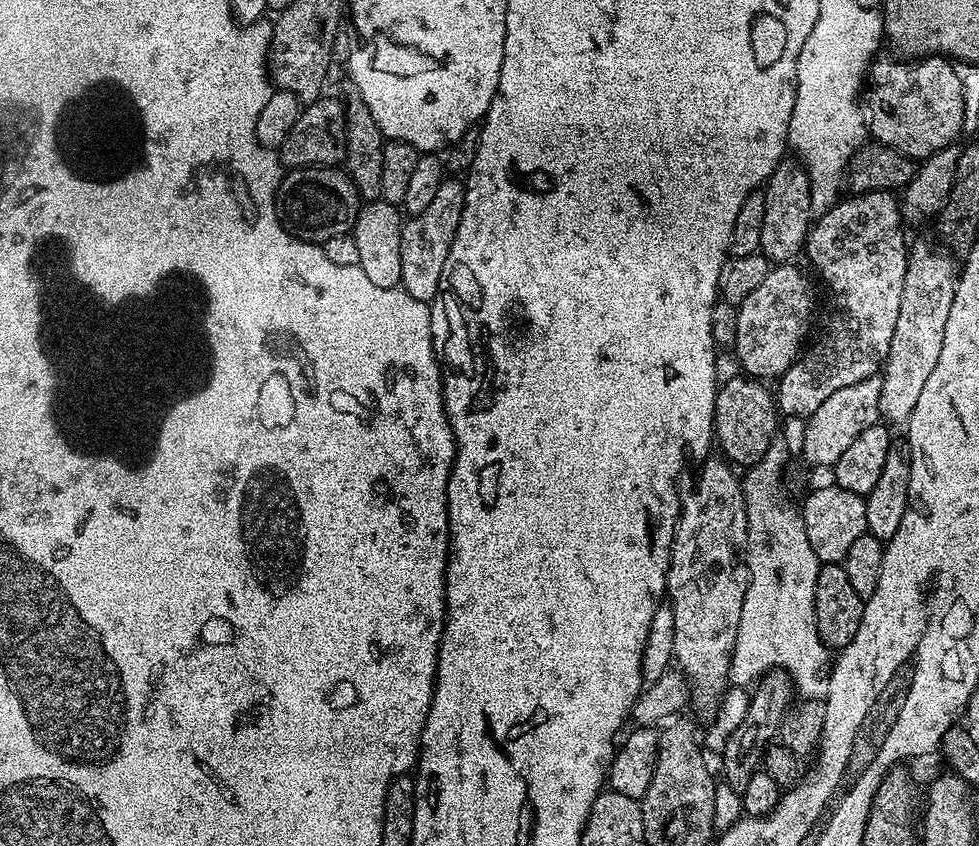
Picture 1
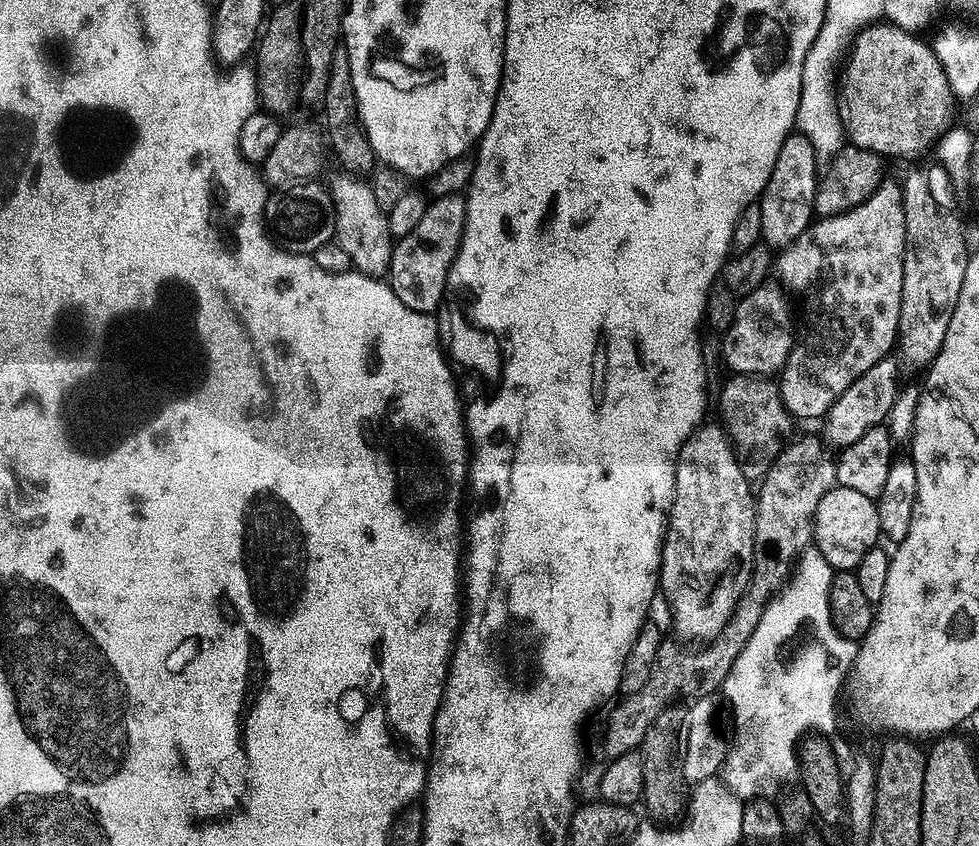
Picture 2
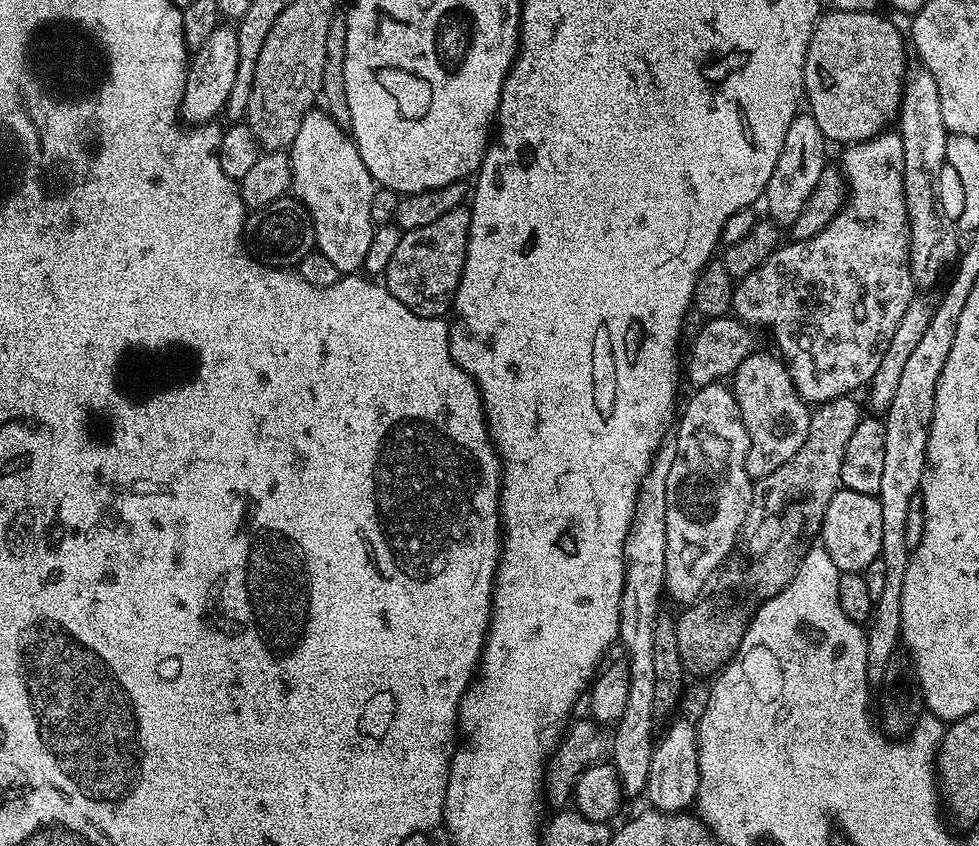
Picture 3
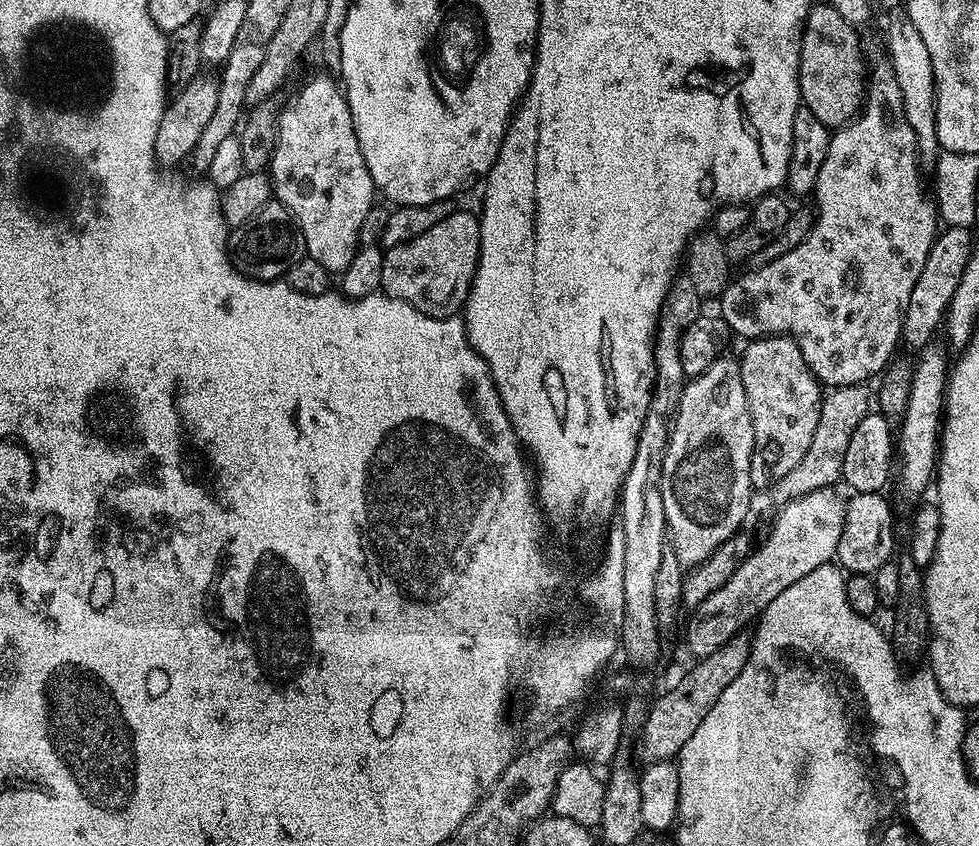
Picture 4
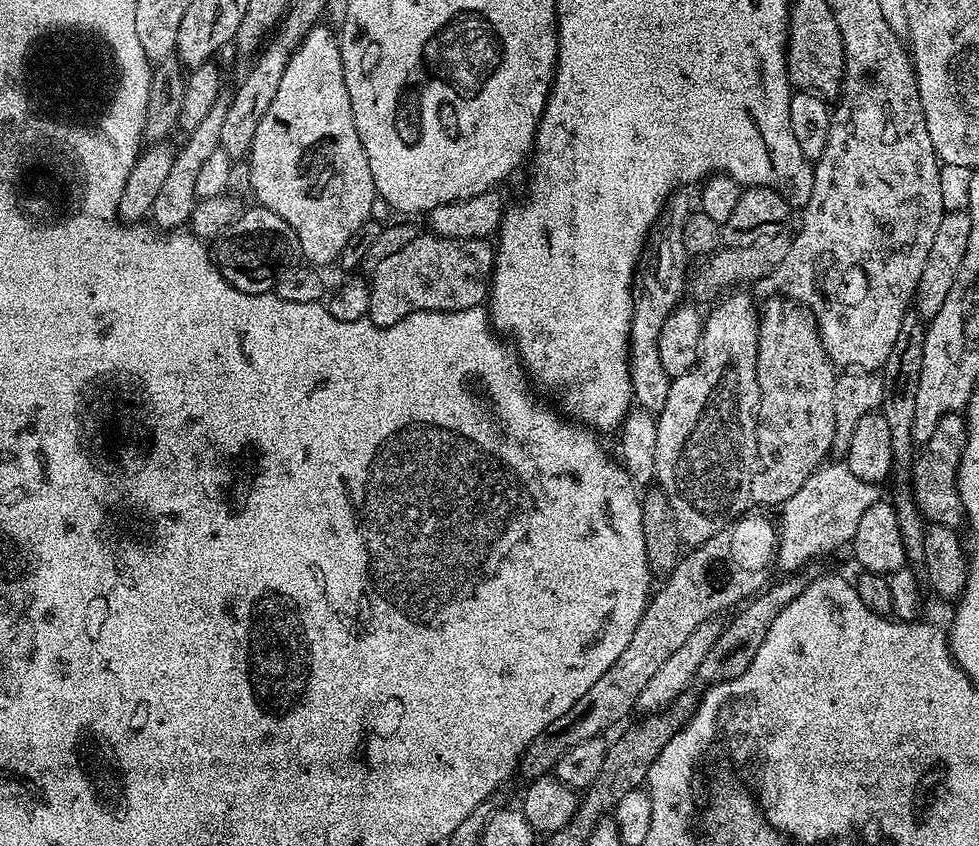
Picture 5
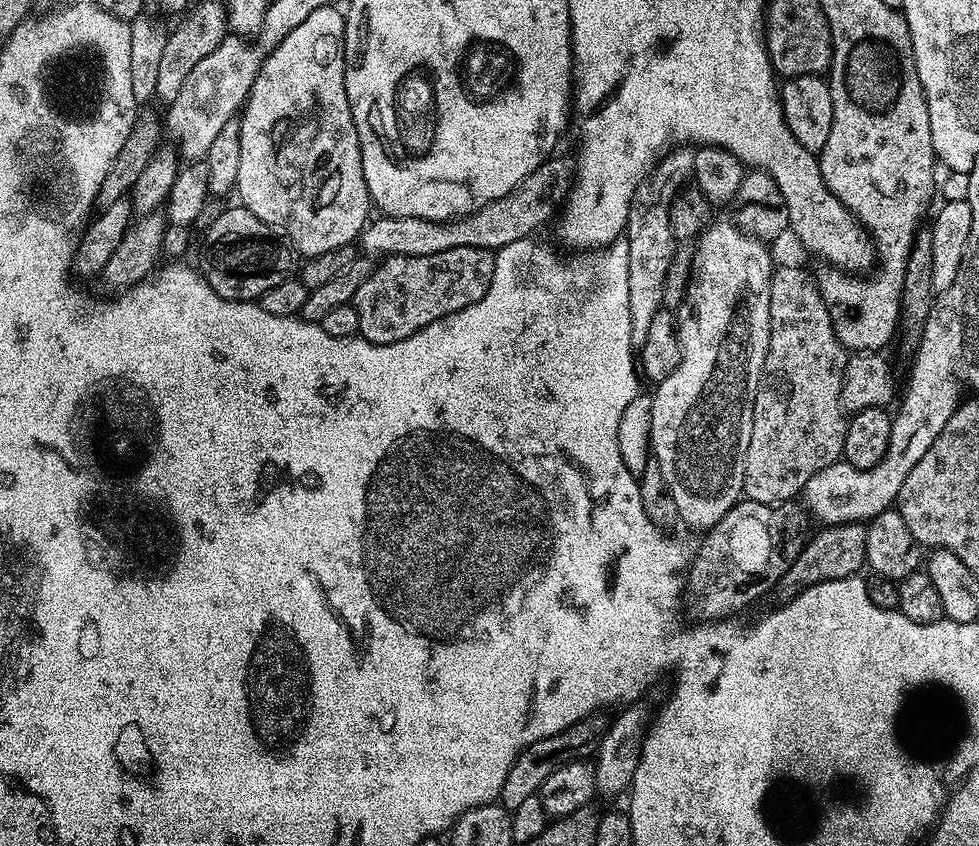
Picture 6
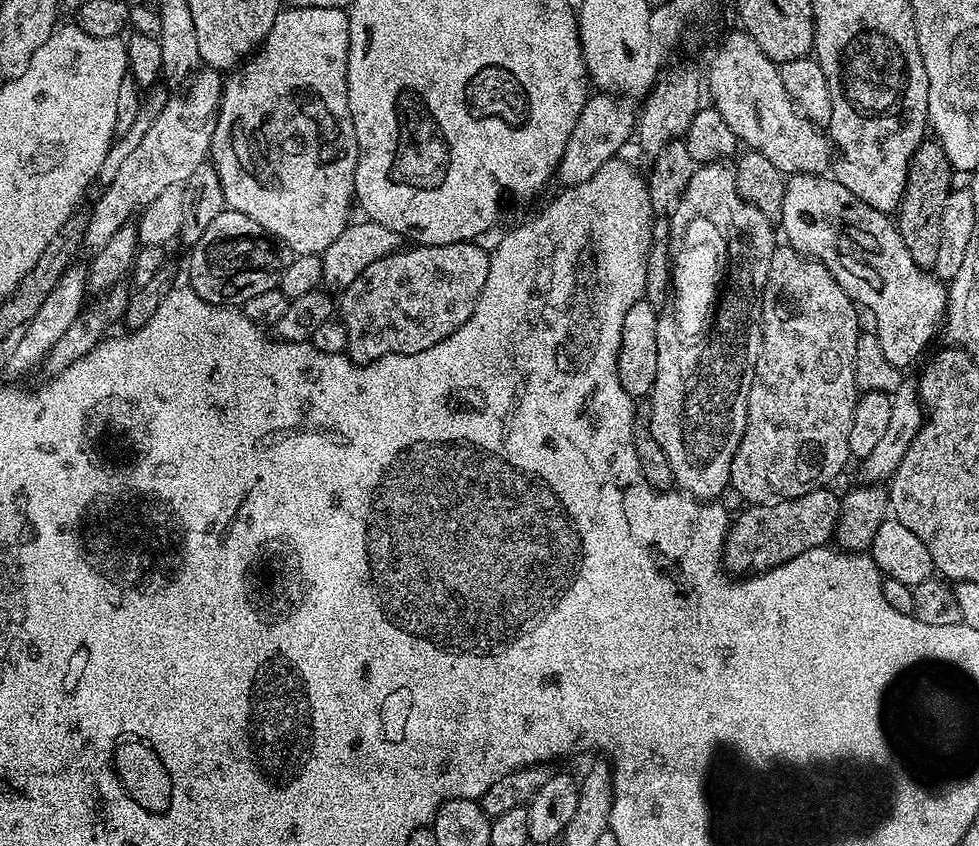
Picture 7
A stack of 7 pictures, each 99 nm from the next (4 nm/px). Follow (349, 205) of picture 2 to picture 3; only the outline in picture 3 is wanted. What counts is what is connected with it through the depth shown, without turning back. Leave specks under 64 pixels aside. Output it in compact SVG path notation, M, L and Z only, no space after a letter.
M327 111L306 114L298 136L290 147L292 165L291 195L301 201L312 218L315 247L334 264L341 274L356 274L363 269L366 250L374 225L370 218L370 202L377 190L366 162L358 154L356 141L334 122Z

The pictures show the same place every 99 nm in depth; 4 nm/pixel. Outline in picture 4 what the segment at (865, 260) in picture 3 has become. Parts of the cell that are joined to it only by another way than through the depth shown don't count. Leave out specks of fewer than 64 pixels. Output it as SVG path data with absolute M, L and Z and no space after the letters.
M888 62L871 65L866 76L866 99L862 107L848 123L835 129L830 135L830 146L826 150L826 158L822 158L822 166L818 170L818 178L814 189L816 206L814 205L814 223L804 241L789 253L774 258L768 263L761 263L760 268L748 272L731 281L727 288L719 295L719 319L728 325L733 333L741 332L744 338L759 338L761 336L774 336L787 334L796 341L802 350L802 358L806 358L806 366L815 374L821 385L829 389L850 386L851 384L863 385L864 380L879 377L888 366L888 361L897 355L896 343L901 343L900 331L904 325L904 311L906 302L910 302L910 294L914 291L914 282L918 282L918 274L922 274L922 266L926 266L926 254L930 254L930 246L936 241L938 235L938 213L935 203L924 193L924 184L920 181L920 164L918 161L917 141L914 130L910 128L903 113L902 92L898 88L898 81L894 70Z

